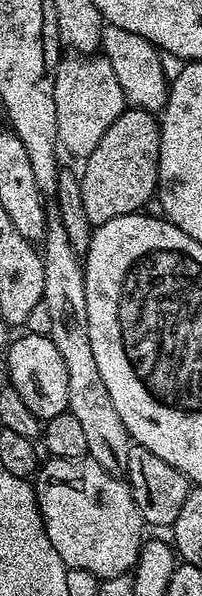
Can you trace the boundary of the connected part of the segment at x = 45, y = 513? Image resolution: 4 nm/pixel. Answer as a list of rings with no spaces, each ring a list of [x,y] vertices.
[[[88,456],[75,460],[50,457],[45,461],[40,463],[35,475],[35,489],[47,540],[51,540],[51,548],[59,552],[59,560],[63,560],[68,569],[94,574],[98,580],[130,573],[137,564],[137,557],[141,555],[143,523],[128,481],[107,472],[107,468]]]

